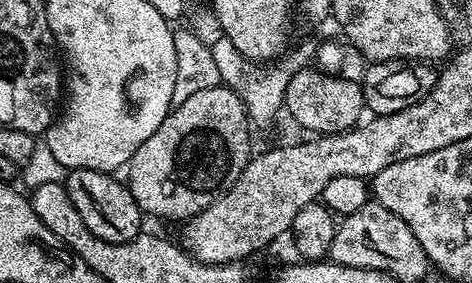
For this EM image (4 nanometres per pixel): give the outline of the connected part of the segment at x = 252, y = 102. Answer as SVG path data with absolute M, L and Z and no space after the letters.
M222 36L211 45L210 50L222 83L237 93L247 111L248 119L255 122L255 120L273 120L279 112L282 113L285 90L288 89L293 74L312 65L314 57L319 51L319 45L318 39L307 39L295 50L288 49L282 55L283 66L269 70L263 69L266 67L258 66L254 61L247 60L227 36Z

